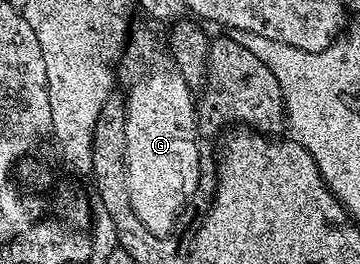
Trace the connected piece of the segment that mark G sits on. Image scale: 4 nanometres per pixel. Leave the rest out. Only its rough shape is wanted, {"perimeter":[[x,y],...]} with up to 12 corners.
{"perimeter":[[152,35],[116,67],[128,87],[131,208],[166,237],[200,176],[194,95]]}

